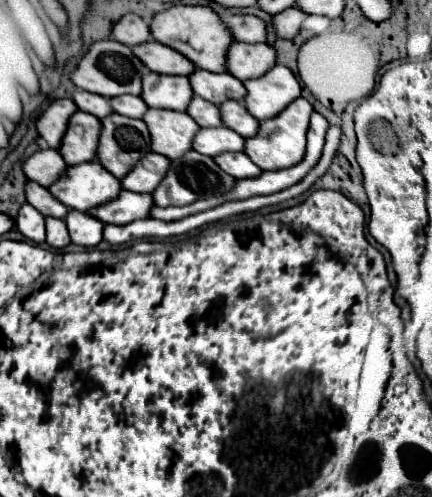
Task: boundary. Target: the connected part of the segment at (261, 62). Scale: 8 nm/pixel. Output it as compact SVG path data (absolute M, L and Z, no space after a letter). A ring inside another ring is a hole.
M232 43L226 53L226 71L240 81L264 75L270 65L276 65L276 51L266 43Z

